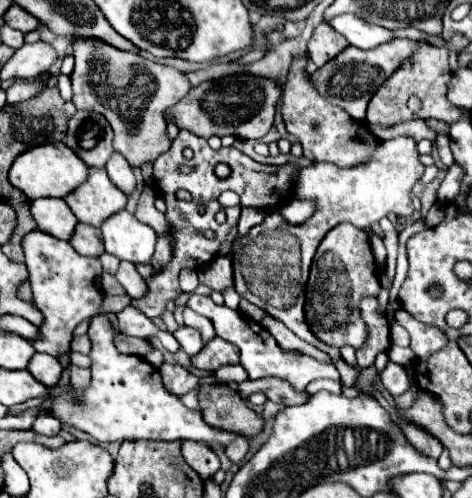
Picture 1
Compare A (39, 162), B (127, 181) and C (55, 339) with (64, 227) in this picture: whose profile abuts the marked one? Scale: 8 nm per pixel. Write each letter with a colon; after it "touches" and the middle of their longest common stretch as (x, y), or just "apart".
A: touches (46, 197)
B: apart
C: touches (52, 235)

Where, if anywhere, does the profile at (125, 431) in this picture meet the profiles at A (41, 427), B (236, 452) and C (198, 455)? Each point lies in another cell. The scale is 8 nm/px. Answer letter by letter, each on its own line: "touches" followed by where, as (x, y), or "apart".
A: touches (55, 417)
B: touches (232, 441)
C: touches (197, 441)

